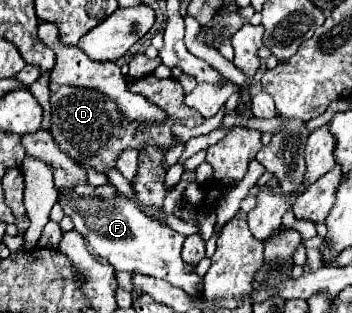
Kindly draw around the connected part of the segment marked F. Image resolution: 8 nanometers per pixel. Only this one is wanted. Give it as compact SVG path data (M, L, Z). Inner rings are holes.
M87 181L77 183L73 191L59 191L57 203L63 207L65 215L73 219L75 229L83 237L87 237L87 243L93 247L93 251L105 261L109 261L115 271L137 271L143 275L165 279L171 285L185 289L188 295L201 295L203 278L197 273L187 273L183 269L181 245L185 237L173 231L169 225L149 219L143 211L139 211L139 207L131 199L119 195L113 185L105 183L93 187Z

